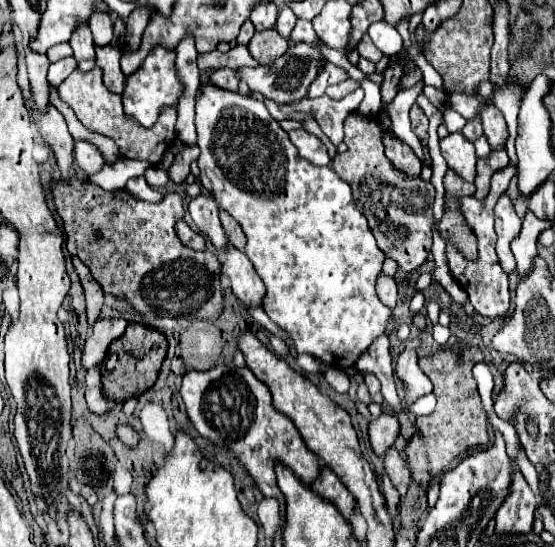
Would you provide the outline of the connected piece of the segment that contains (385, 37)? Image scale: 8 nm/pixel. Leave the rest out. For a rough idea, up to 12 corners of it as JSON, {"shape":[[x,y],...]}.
{"shape":[[378,21],[368,29],[384,57],[402,53],[396,27]]}

